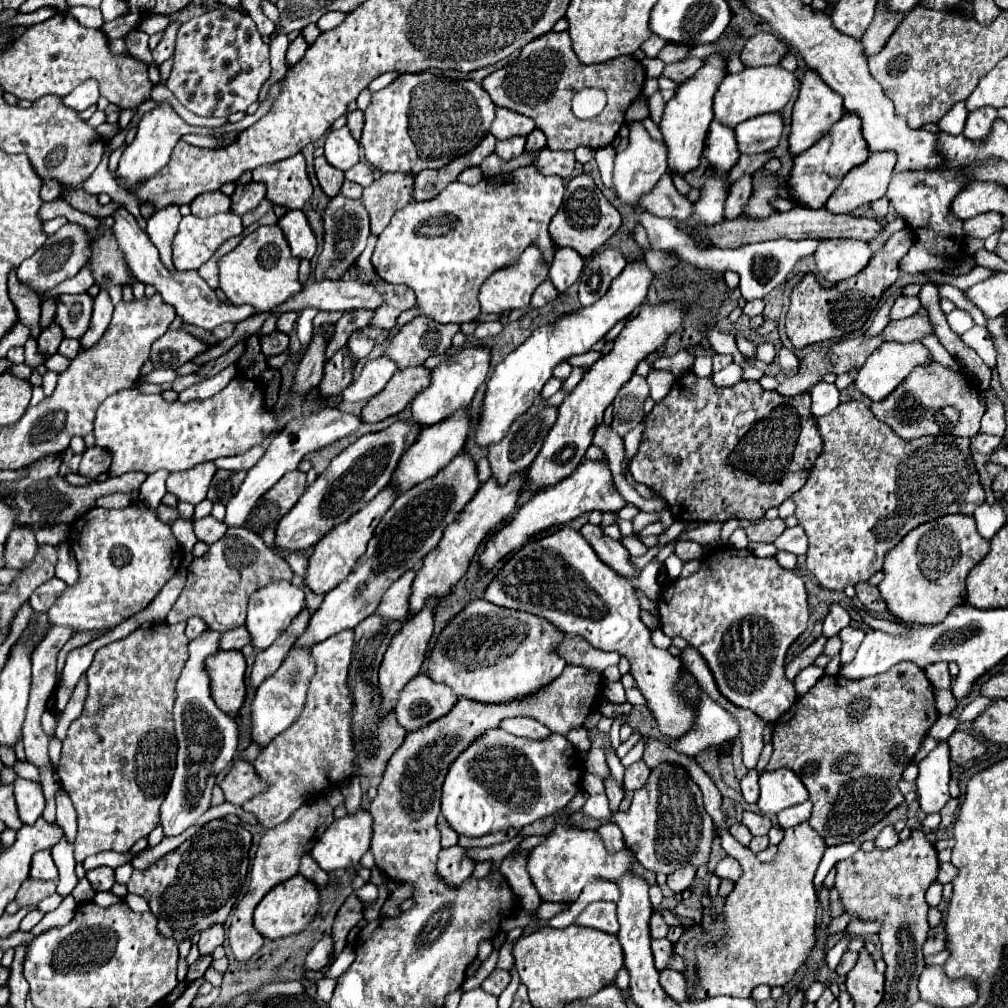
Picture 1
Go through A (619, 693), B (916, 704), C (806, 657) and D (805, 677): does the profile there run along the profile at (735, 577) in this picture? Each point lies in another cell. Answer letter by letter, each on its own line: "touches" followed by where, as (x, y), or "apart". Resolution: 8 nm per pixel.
A: apart
B: touches (785, 711)
C: touches (785, 675)
D: touches (794, 689)

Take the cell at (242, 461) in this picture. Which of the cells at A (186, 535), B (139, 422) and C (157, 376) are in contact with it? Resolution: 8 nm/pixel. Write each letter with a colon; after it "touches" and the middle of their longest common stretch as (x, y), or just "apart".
A: apart
B: touches (241, 453)
C: apart

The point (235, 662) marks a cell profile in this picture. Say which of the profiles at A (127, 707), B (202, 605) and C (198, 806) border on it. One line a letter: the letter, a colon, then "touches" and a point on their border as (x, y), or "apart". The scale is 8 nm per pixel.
A: apart
B: apart
C: touches (210, 688)

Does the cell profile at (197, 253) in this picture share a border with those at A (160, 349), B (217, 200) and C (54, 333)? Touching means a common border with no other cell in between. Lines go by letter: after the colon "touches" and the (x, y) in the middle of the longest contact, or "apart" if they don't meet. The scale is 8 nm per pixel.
A: apart
B: touches (209, 216)
C: apart

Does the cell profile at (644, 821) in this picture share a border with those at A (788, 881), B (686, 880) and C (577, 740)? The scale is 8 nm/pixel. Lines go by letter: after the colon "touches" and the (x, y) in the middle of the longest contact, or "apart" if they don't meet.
A: touches (695, 784)
B: touches (683, 866)
C: apart

